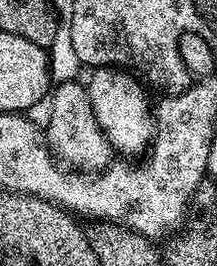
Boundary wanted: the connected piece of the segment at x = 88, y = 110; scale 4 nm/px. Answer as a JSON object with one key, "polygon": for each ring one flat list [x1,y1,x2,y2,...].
{"polygon":[[77,79,66,81,49,93,48,100,51,104,44,120,44,139,50,151,63,165,79,172,105,169,112,158,112,147,93,113,87,85]]}

